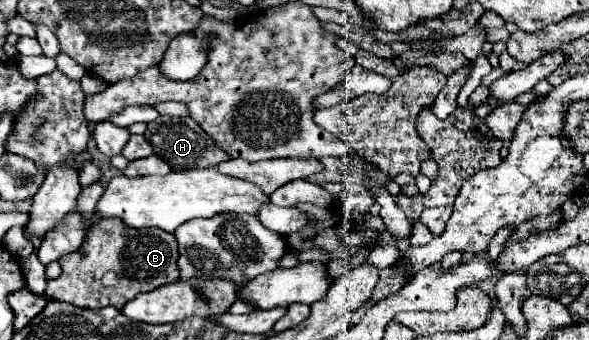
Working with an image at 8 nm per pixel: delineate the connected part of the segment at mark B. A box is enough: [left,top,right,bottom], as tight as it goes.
[46,222,178,310]

